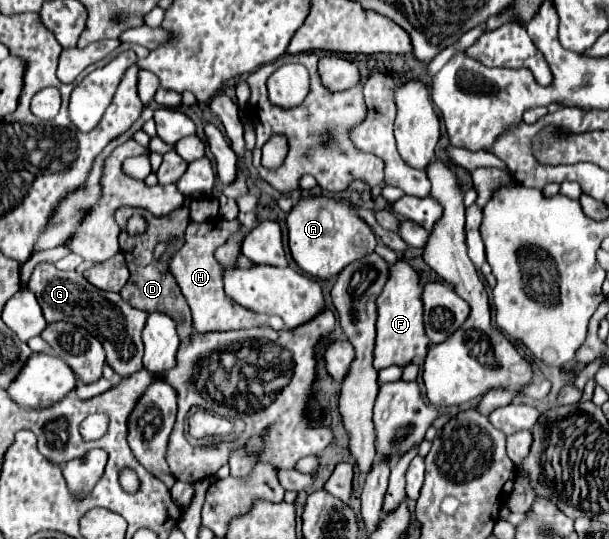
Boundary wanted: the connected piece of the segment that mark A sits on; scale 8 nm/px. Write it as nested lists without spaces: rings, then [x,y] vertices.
[[[303,198],[289,212],[287,228],[293,260],[305,274],[319,280],[335,280],[347,264],[375,252],[377,246],[377,238],[371,228],[361,218],[357,218],[355,208],[343,200]]]

